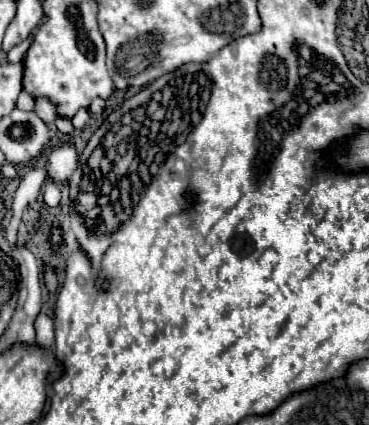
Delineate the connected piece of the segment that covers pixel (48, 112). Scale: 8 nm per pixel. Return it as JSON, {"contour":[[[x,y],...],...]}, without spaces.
{"contour":[[[38,97],[36,99],[36,113],[40,113],[40,117],[44,117],[44,121],[48,121],[48,125],[54,125],[54,121],[58,119],[58,105],[52,103],[48,97]]]}

